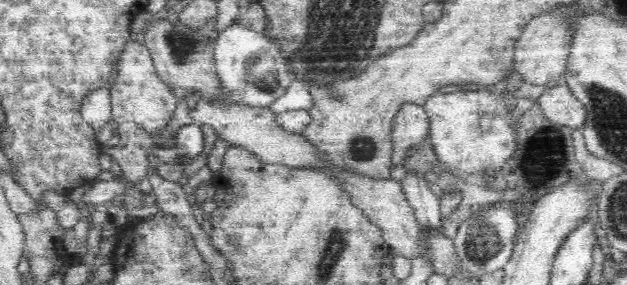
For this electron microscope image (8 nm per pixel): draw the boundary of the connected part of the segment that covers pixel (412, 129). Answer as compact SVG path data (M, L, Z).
M413 104L403 106L391 128L391 168L402 164L412 149L429 137L429 133L430 124L424 107Z

